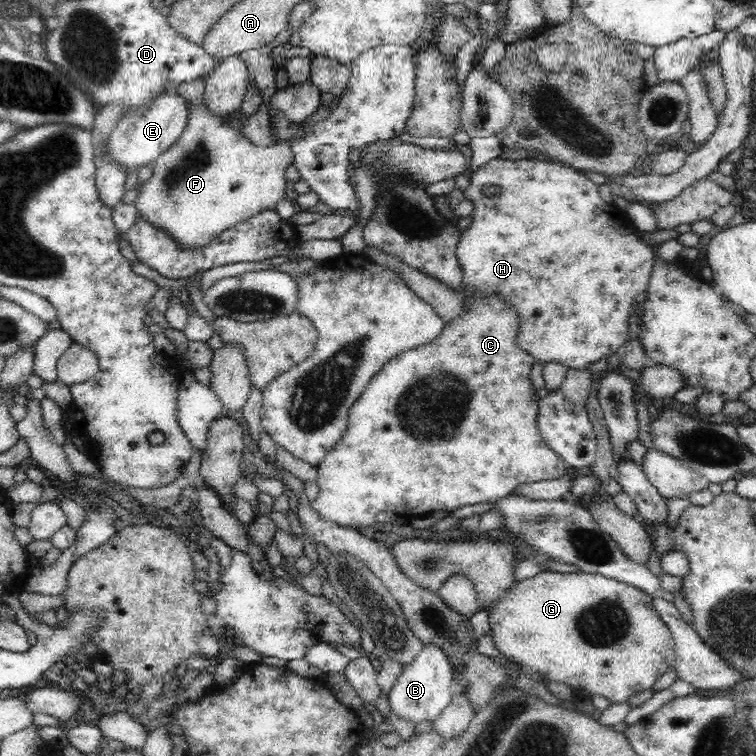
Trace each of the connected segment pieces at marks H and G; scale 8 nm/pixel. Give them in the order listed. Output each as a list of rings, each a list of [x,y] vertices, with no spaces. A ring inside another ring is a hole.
[[[494,158],[484,163],[471,177],[470,185],[462,190],[464,201],[472,205],[471,222],[461,232],[454,249],[454,256],[460,265],[463,279],[461,280],[460,297],[470,306],[476,298],[486,300],[495,296],[499,302],[505,304],[505,308],[511,308],[517,318],[515,343],[527,352],[535,362],[546,364],[547,362],[559,362],[568,368],[585,369],[589,364],[598,362],[607,356],[615,354],[621,344],[628,341],[628,319],[632,313],[634,299],[638,294],[647,289],[648,281],[653,269],[654,259],[651,248],[642,239],[642,232],[633,226],[628,215],[606,202],[598,195],[598,185],[594,184],[584,172],[572,166],[561,165],[550,160],[533,159],[502,159]],[[492,185],[500,187],[500,198],[484,197],[480,192],[482,186]]]
[[[575,570],[573,572],[546,572],[540,571],[531,578],[521,581],[514,581],[504,592],[499,596],[487,612],[488,625],[492,636],[492,646],[498,650],[504,660],[513,663],[517,666],[522,666],[528,672],[536,672],[542,678],[542,684],[550,682],[562,683],[570,687],[574,692],[582,690],[588,698],[592,699],[593,696],[602,696],[606,698],[609,704],[624,704],[629,703],[632,696],[636,696],[638,692],[644,690],[652,690],[655,688],[660,676],[664,676],[669,668],[674,667],[675,652],[673,638],[671,632],[663,620],[656,614],[652,608],[650,597],[639,588],[632,585],[621,583],[620,581],[610,579],[608,577],[585,573]]]

